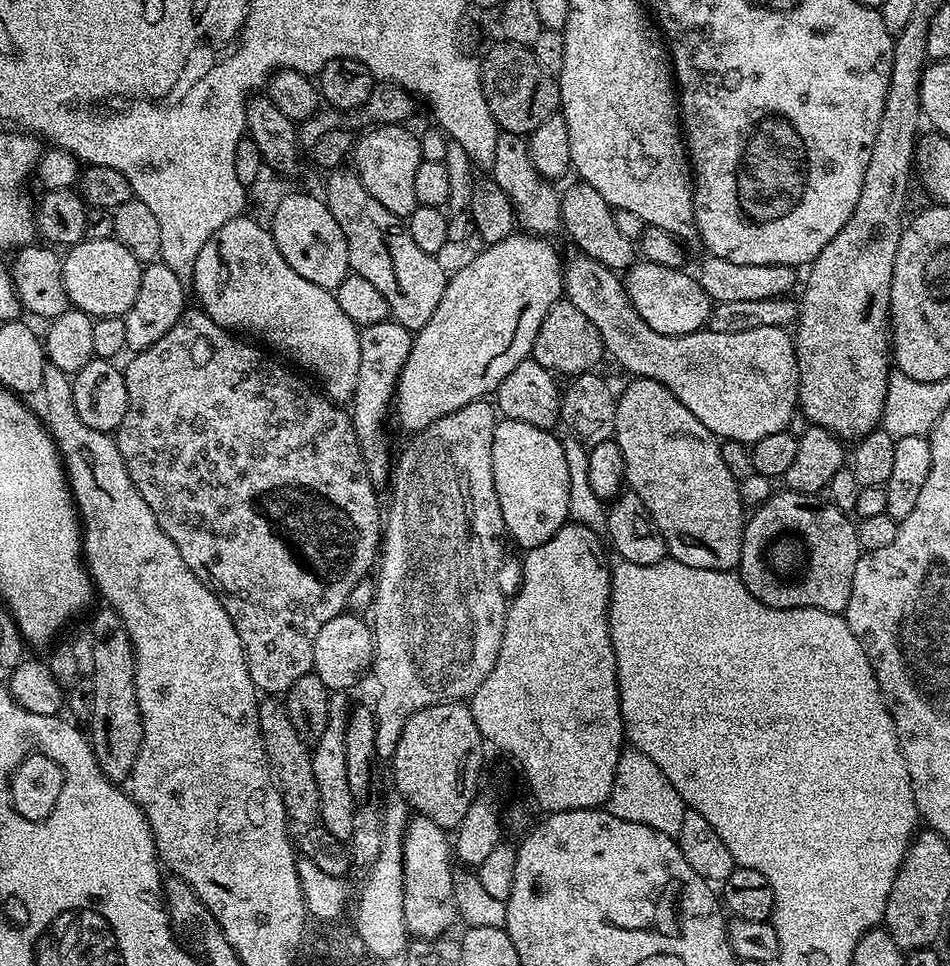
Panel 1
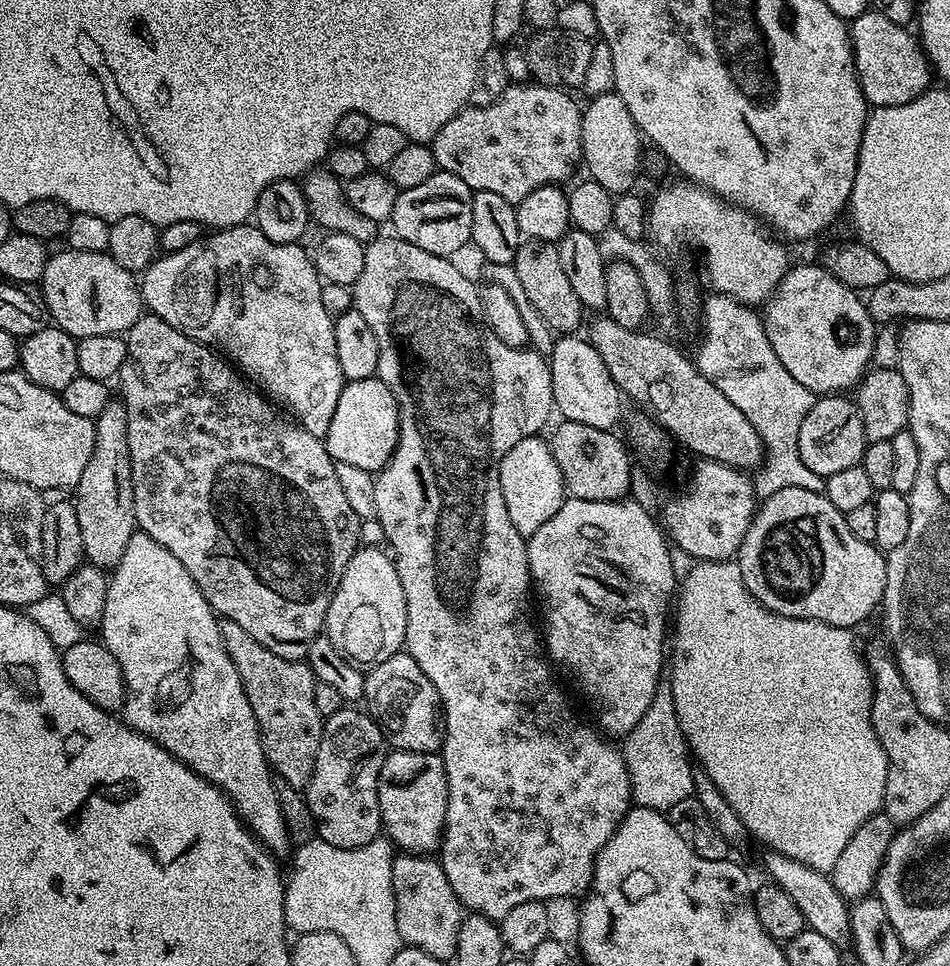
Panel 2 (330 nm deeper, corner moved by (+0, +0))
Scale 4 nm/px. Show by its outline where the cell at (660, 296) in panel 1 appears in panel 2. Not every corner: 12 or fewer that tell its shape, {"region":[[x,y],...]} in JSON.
{"region":[[820,262],[793,263],[763,305],[778,362],[840,394],[878,326]]}

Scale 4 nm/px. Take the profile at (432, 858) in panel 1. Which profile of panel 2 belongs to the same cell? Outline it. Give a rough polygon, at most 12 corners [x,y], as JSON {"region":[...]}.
{"region":[[389,751],[378,774],[382,832],[432,854],[446,822],[443,755]]}

